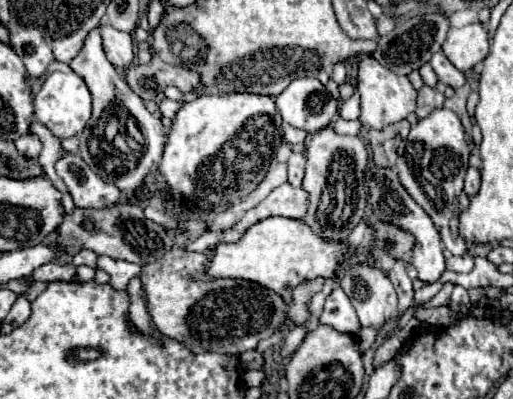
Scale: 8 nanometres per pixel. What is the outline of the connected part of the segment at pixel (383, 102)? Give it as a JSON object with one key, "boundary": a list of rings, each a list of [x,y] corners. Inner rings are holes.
{"boundary":[[[372,55],[362,57],[360,69],[358,69],[358,93],[362,97],[360,101],[360,121],[364,125],[370,125],[372,129],[384,129],[390,123],[398,123],[408,117],[416,109],[416,91],[410,85],[406,75],[396,75],[390,69],[382,67]]]}

